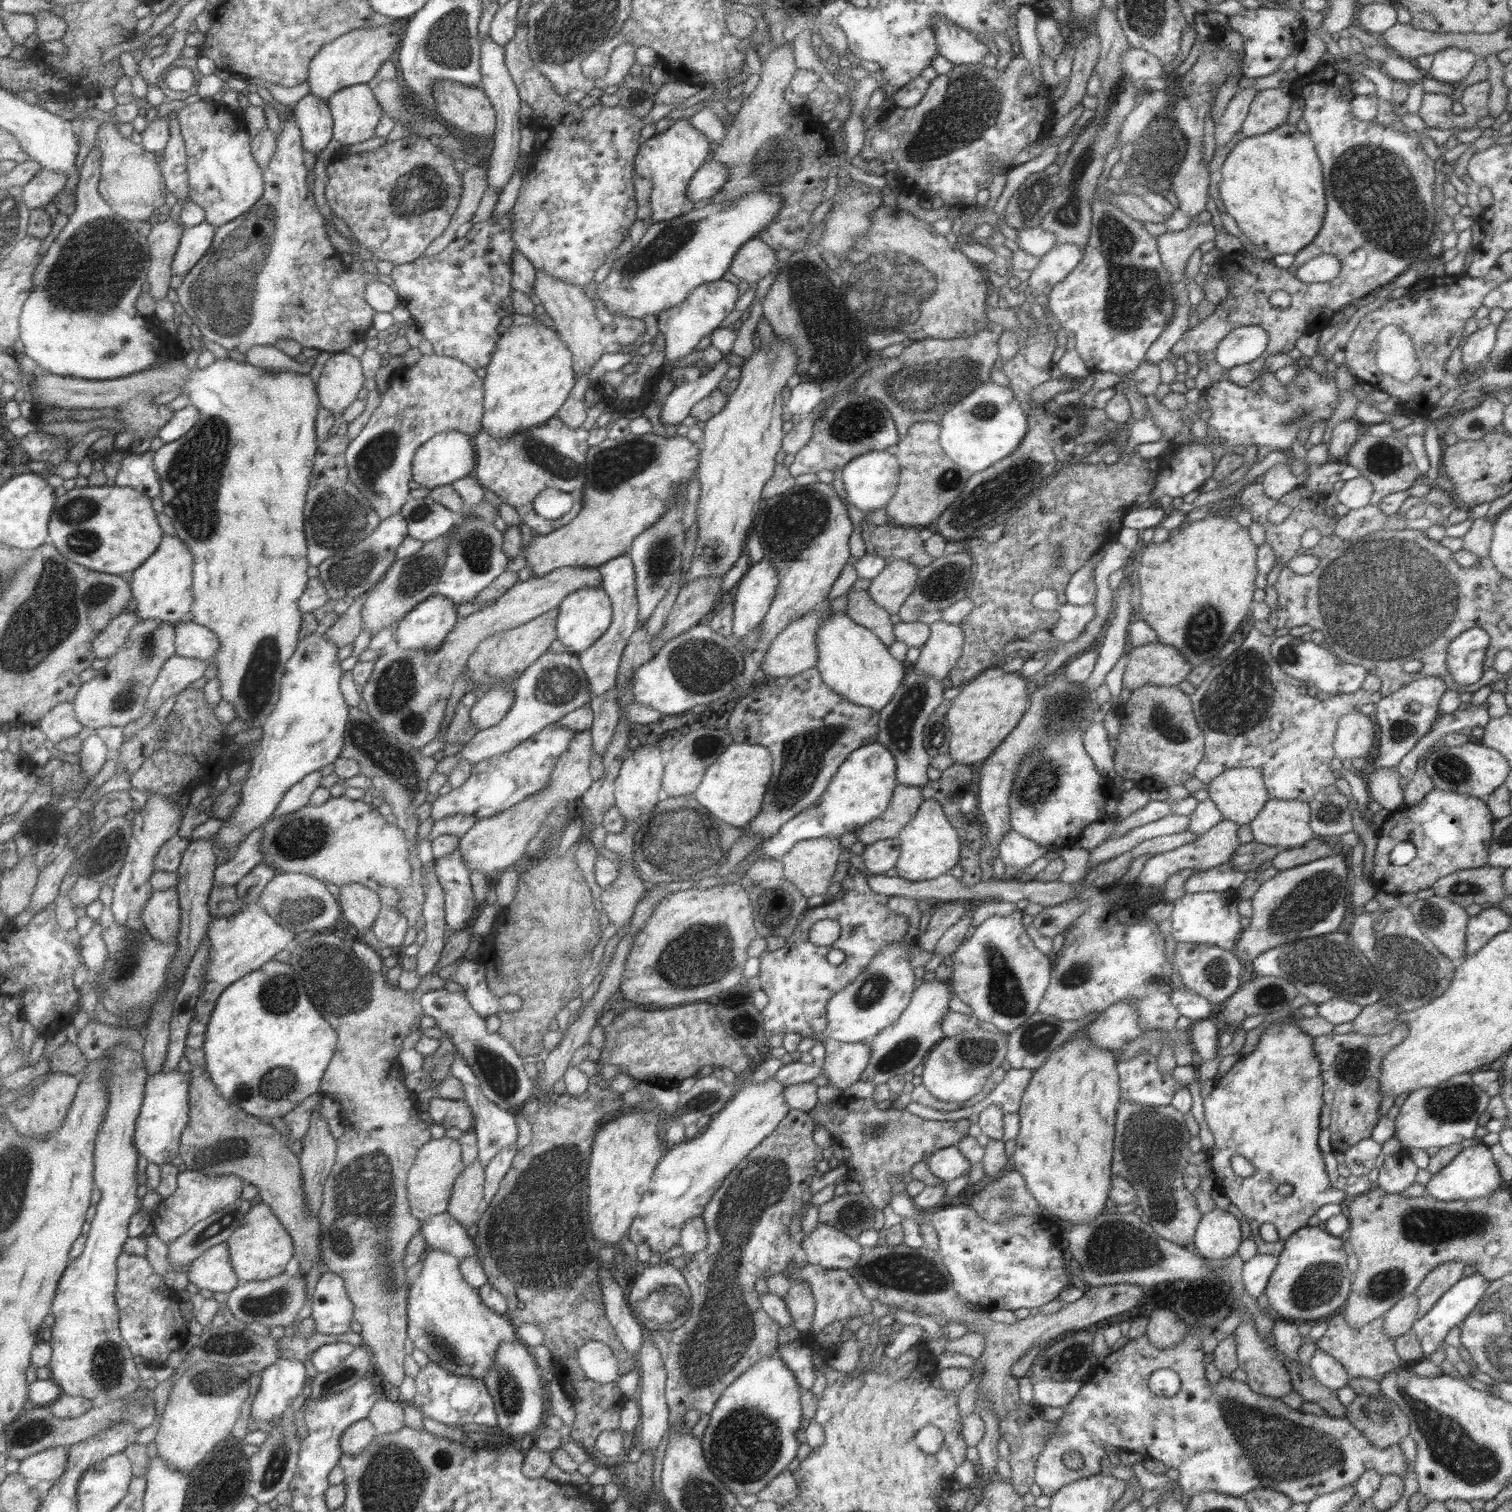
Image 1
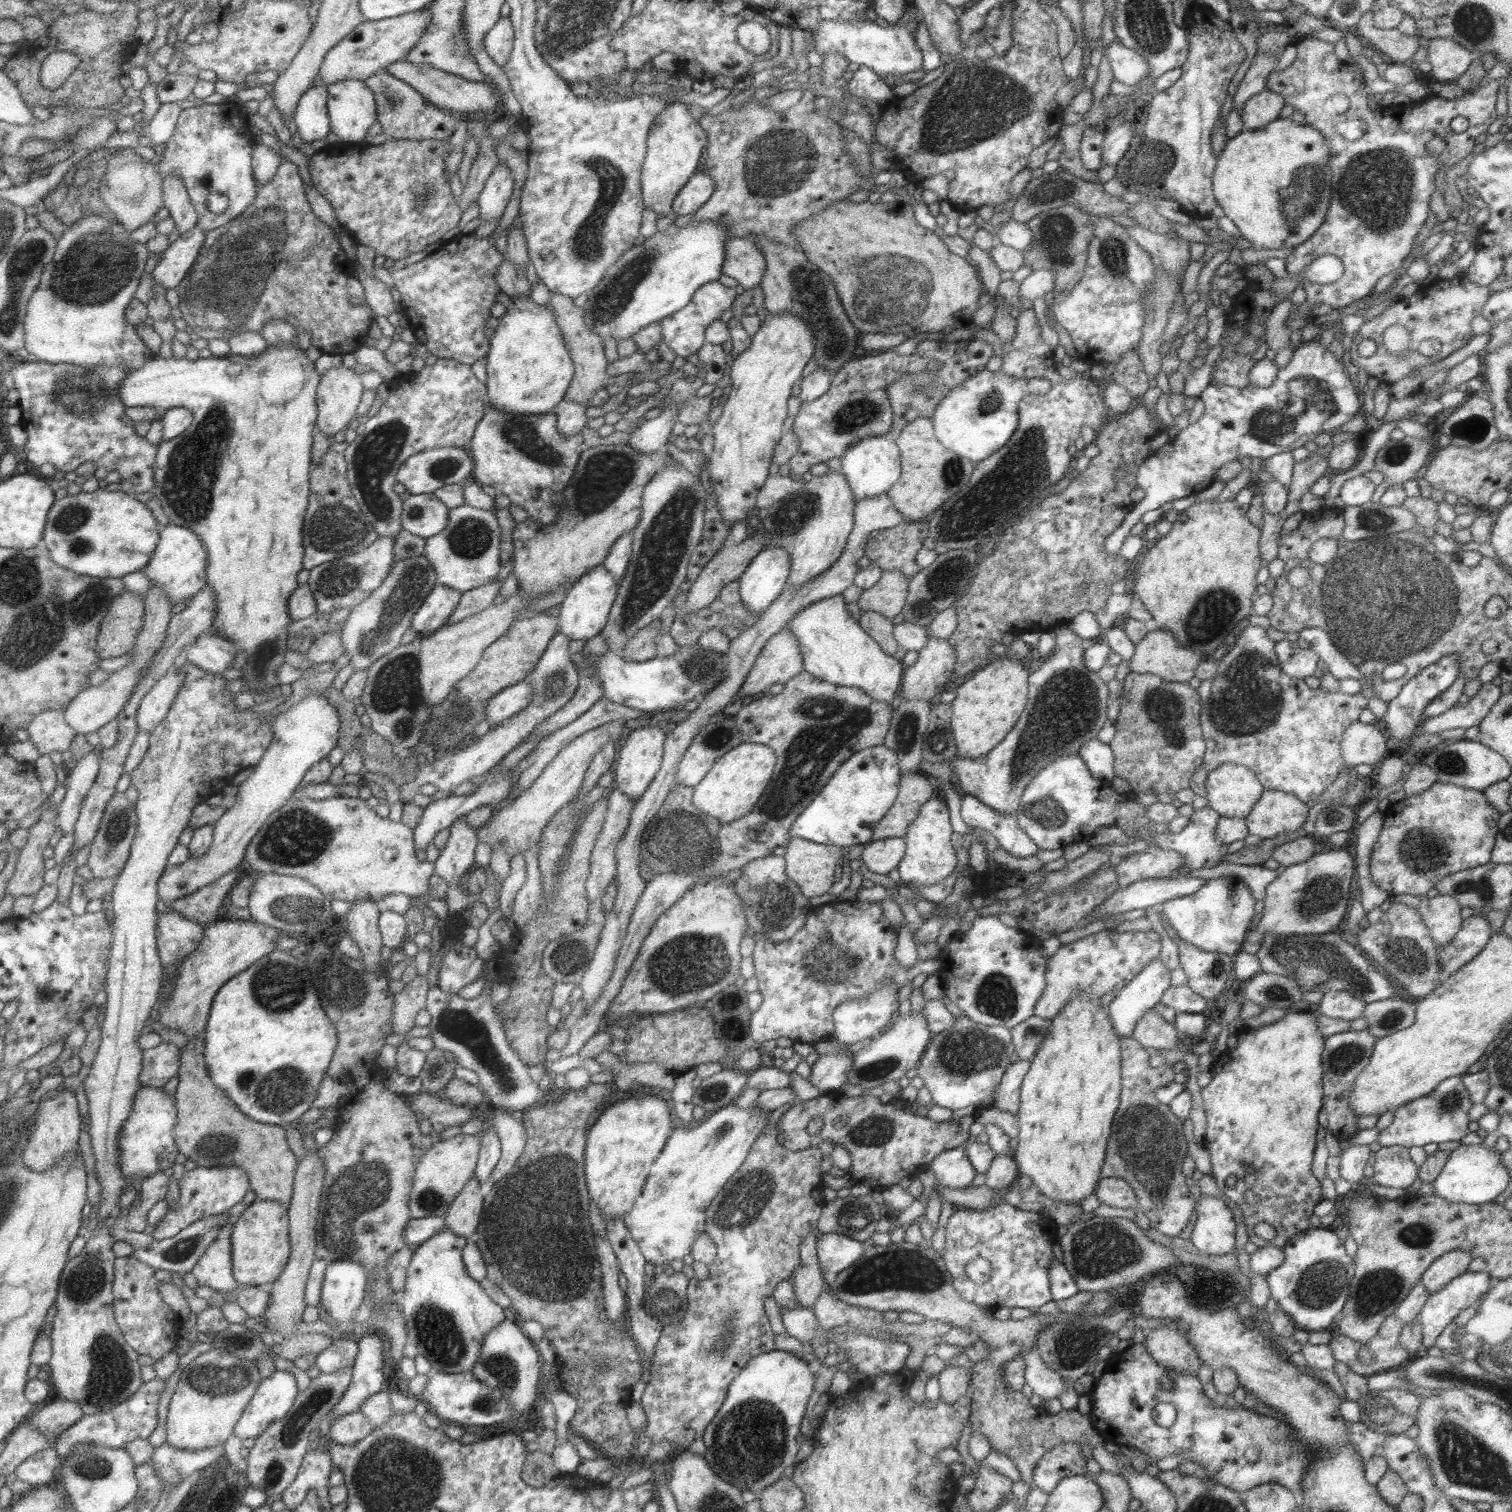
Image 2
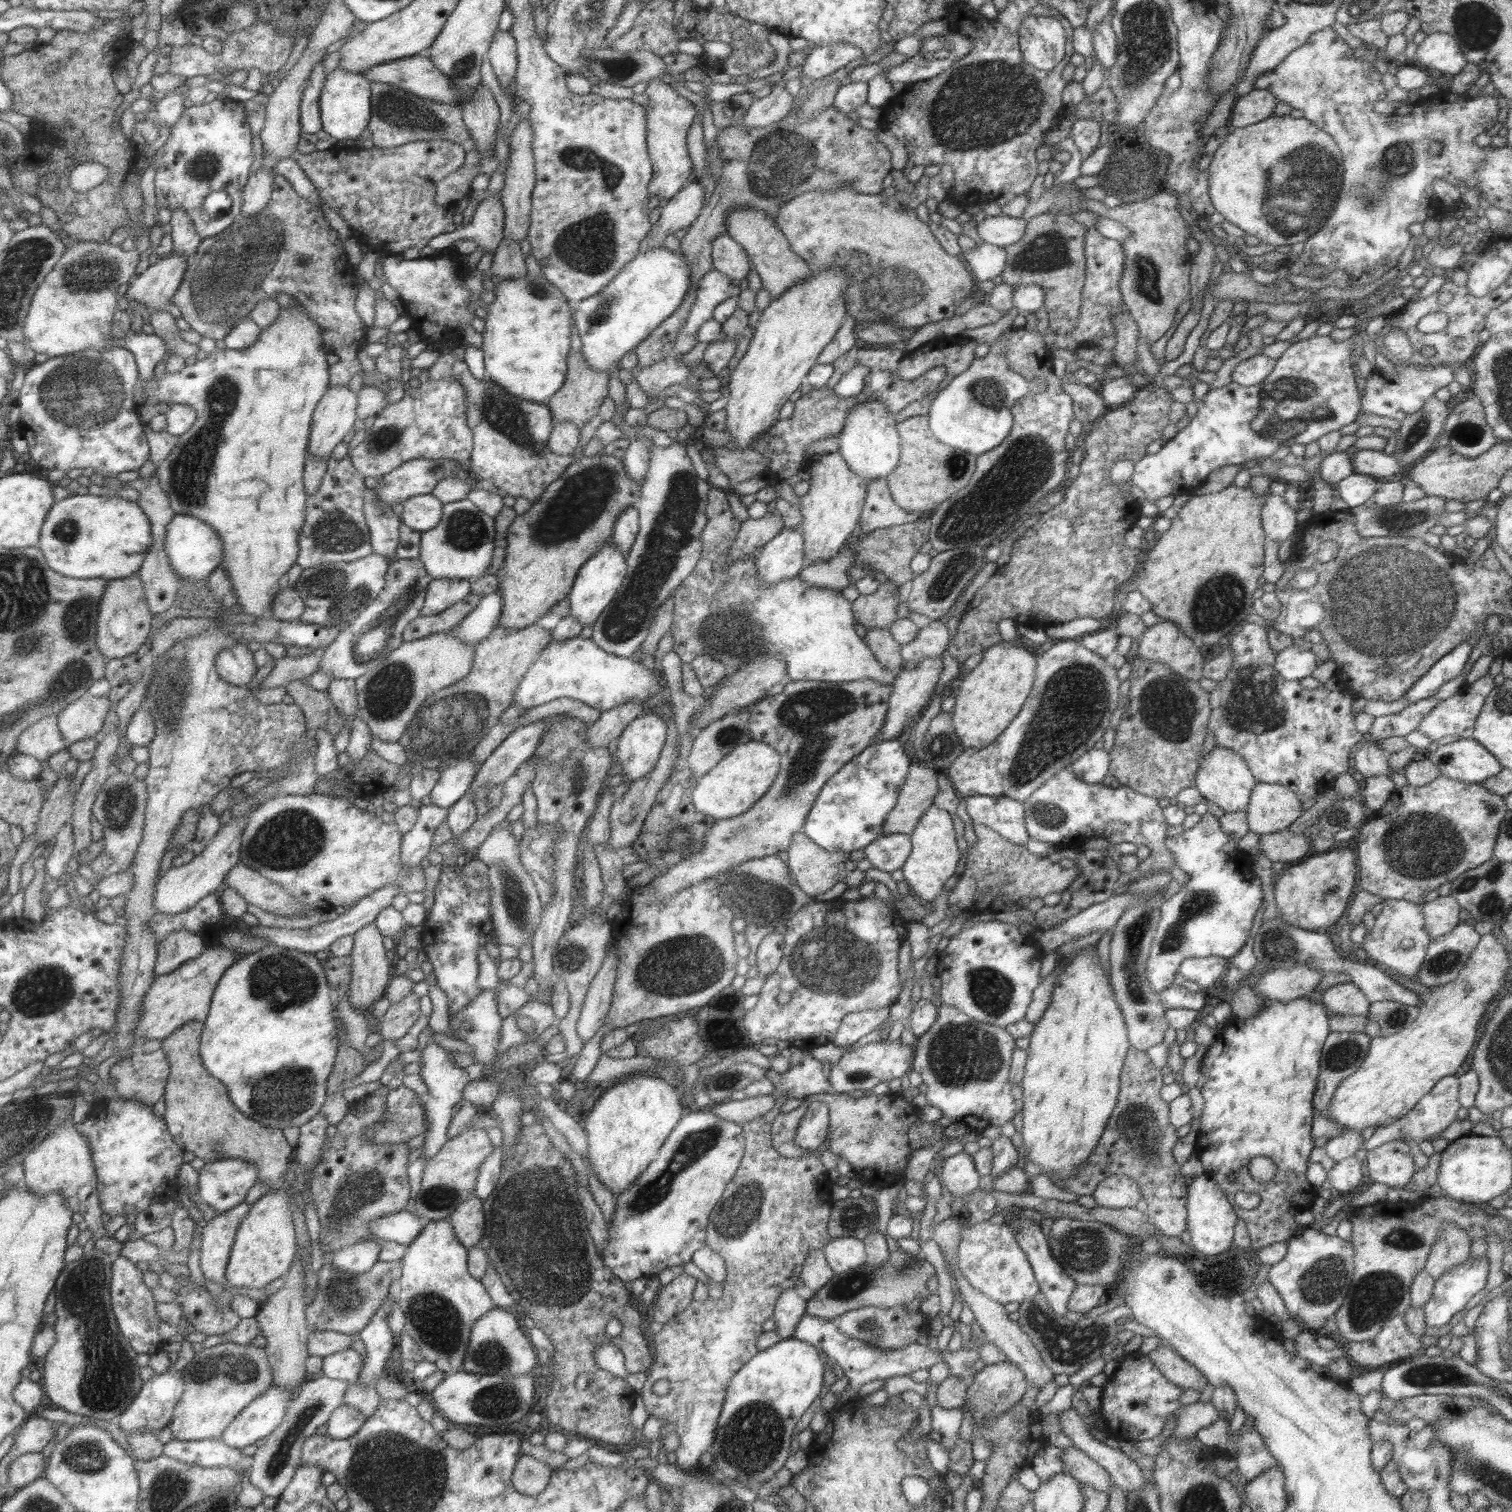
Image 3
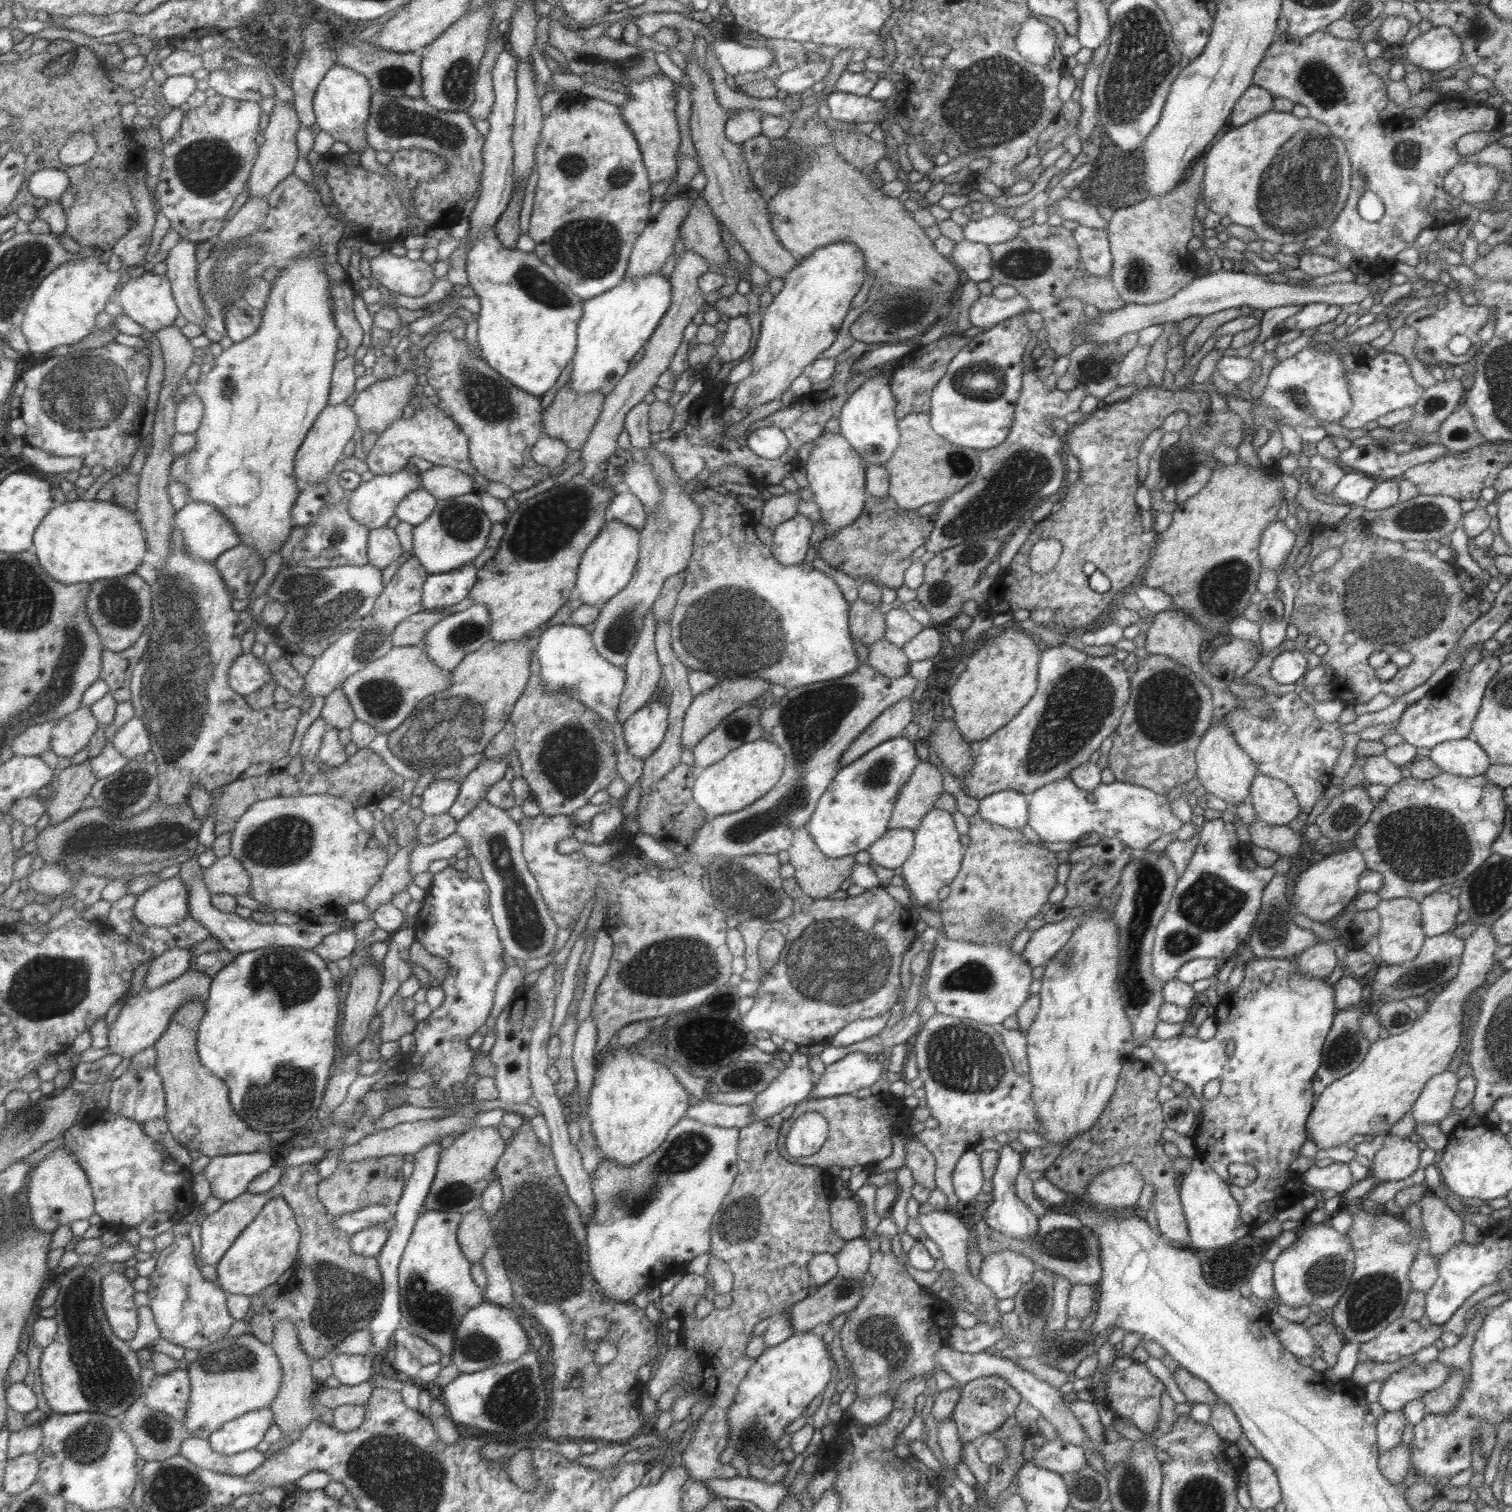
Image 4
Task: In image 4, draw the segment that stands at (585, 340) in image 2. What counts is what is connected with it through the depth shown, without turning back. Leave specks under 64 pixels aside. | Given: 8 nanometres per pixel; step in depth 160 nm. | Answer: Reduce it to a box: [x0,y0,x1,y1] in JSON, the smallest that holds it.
[542,381,604,451]

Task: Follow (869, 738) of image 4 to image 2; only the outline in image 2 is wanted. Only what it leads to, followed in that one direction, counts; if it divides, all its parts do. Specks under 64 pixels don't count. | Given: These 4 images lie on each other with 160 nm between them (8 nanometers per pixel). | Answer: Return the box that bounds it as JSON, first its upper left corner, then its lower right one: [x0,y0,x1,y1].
[896,634,955,701]

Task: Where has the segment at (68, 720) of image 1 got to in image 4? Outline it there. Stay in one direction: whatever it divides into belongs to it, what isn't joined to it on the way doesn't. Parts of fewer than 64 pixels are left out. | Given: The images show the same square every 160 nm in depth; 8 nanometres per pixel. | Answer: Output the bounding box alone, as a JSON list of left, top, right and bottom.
[13,721,58,757]

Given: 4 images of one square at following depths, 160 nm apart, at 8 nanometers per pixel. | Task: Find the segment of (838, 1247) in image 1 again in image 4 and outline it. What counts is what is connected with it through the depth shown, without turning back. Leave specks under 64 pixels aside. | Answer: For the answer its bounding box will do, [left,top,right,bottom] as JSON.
[834,1235,870,1281]

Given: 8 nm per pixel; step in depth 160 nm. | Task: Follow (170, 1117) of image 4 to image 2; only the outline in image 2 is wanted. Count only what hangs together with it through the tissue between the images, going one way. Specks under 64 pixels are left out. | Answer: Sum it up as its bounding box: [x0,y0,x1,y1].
[174,1038,300,1209]

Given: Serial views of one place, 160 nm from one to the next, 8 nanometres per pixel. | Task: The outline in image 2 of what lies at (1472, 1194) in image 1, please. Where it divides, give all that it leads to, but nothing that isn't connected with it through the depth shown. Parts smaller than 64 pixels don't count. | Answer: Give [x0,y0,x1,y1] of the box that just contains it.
[1431,1132,1510,1205]

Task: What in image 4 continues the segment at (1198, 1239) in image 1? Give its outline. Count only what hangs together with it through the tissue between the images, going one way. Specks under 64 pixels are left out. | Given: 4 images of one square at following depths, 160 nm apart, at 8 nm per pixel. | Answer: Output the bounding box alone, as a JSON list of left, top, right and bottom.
[1177,1157,1251,1250]

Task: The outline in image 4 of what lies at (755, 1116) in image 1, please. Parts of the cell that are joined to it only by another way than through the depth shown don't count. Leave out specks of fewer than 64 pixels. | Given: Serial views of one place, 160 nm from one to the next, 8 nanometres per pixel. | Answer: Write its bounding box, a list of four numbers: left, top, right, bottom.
[585,1116,737,1302]

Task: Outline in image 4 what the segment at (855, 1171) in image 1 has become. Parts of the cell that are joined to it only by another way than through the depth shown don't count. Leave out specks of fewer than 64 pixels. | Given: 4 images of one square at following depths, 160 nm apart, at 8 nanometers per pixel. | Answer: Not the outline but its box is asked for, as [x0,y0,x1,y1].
[776,1091,912,1169]

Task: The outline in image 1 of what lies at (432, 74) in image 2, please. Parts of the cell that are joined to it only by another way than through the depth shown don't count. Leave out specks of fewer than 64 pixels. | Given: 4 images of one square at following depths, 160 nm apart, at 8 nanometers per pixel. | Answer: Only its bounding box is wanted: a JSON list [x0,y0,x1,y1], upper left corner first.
[435,80,496,138]

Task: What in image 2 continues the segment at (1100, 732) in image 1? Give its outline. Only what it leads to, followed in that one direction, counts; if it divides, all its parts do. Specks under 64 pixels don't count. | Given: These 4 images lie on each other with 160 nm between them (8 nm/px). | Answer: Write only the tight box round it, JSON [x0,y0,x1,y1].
[1076,738,1114,783]

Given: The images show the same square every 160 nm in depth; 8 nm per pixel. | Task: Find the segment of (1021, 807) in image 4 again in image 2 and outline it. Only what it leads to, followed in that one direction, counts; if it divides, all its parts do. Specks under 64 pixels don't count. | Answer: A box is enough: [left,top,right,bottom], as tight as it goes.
[960,794,1037,858]

